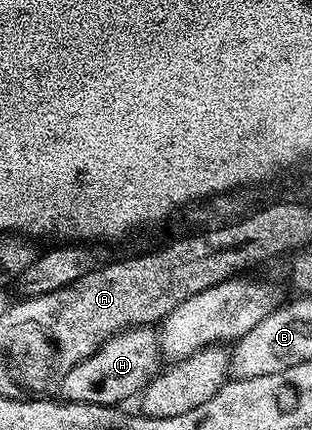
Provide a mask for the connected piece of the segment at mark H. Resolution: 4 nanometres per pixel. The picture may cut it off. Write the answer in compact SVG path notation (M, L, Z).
M153 326L131 327L114 335L92 357L77 363L64 376L60 395L67 403L87 403L113 407L122 405L129 395L137 396L159 370L158 331Z

